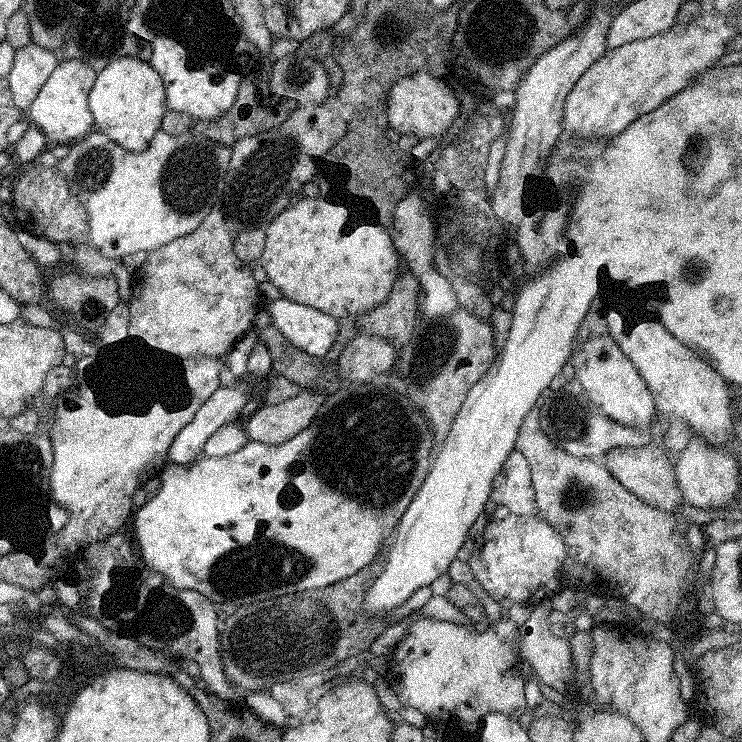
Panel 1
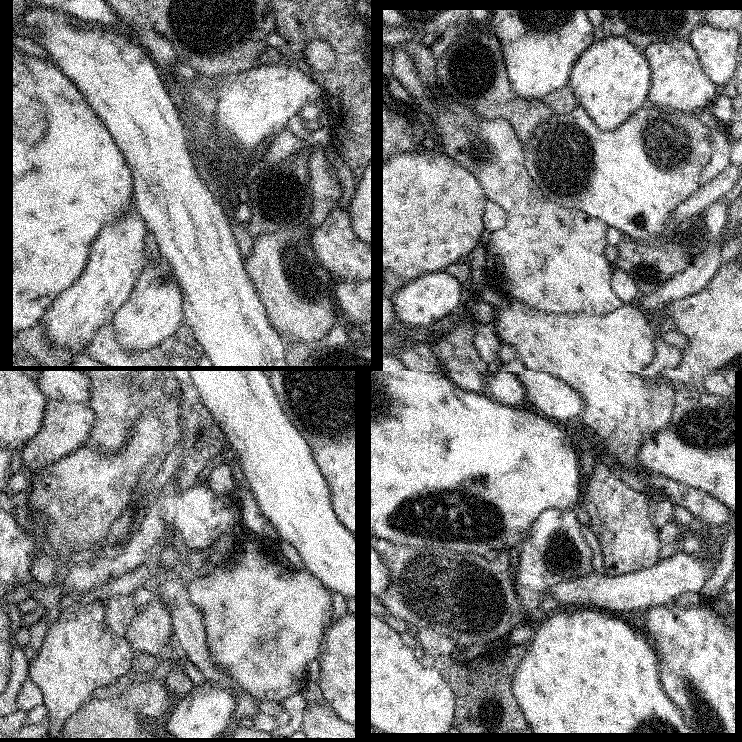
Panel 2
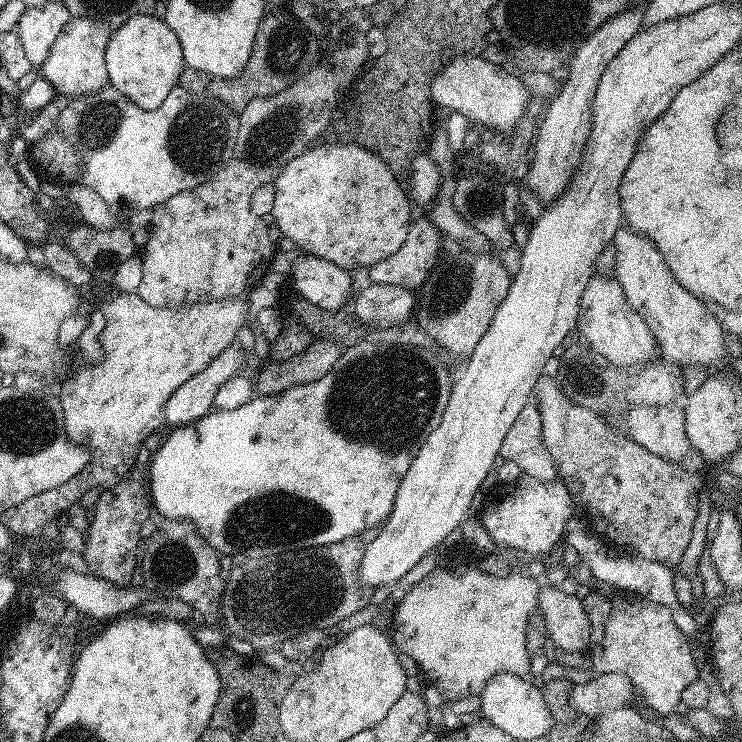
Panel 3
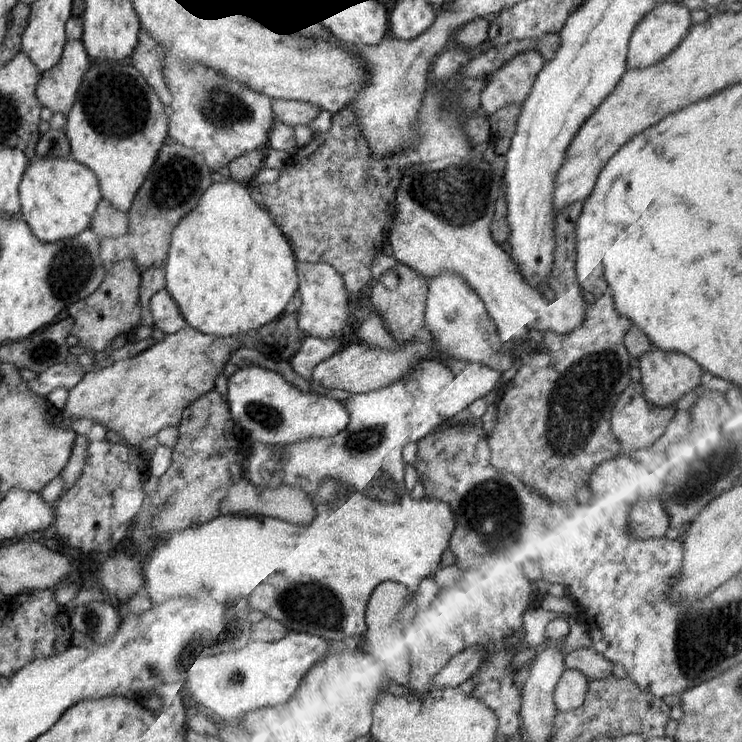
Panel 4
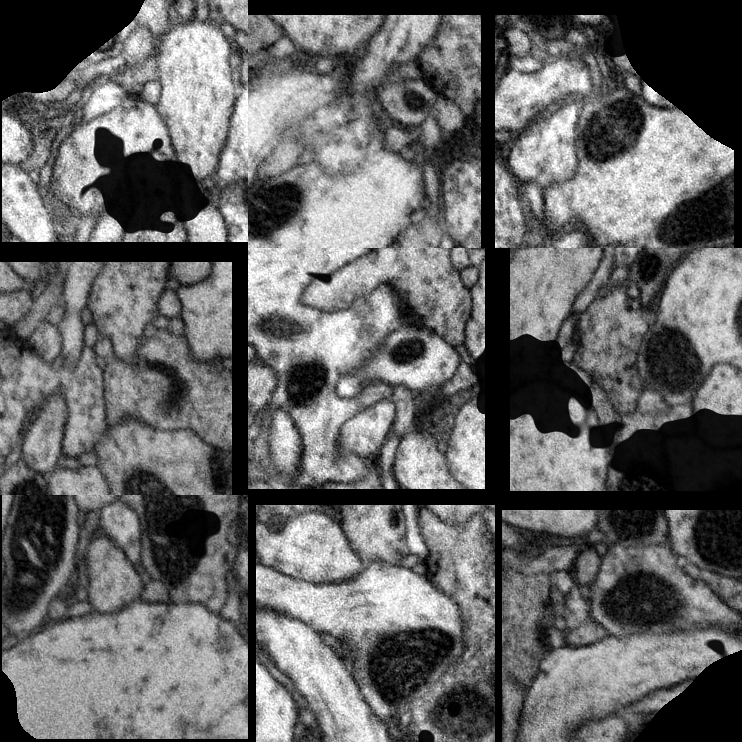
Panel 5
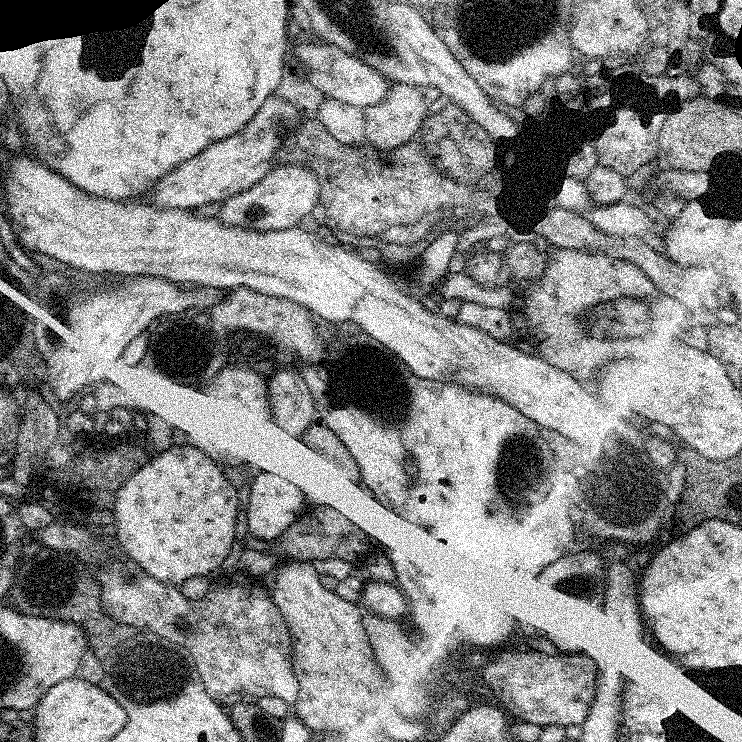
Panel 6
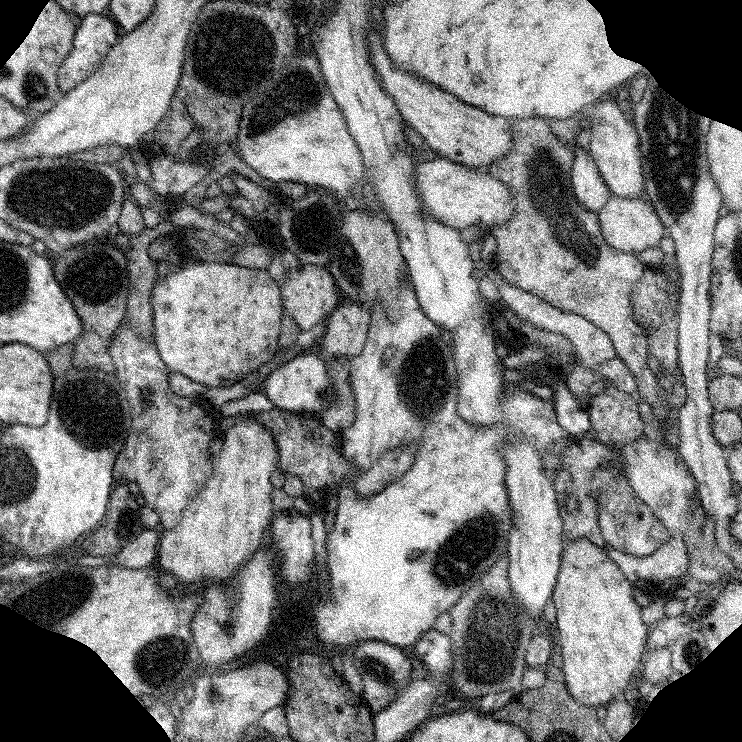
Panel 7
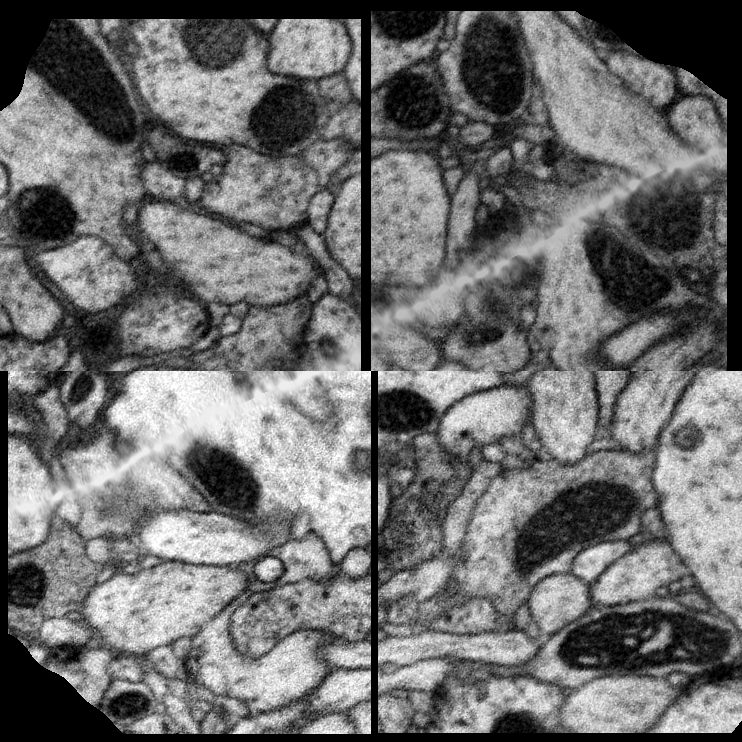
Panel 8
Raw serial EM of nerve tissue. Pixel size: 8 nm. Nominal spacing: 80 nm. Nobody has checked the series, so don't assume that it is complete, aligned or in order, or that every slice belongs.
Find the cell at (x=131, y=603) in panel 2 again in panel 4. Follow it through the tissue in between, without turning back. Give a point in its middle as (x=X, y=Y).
(x=594, y=666)

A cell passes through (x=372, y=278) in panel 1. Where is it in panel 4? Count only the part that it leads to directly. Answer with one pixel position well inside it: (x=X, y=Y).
(x=229, y=267)

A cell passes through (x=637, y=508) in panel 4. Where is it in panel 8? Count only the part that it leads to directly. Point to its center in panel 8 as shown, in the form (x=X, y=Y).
(x=515, y=648)

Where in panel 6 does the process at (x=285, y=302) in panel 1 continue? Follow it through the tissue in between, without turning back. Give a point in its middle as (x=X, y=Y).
(x=275, y=501)

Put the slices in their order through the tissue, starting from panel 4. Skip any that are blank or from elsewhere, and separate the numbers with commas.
4, 5, 8, 7, 6, 2, 3, 1

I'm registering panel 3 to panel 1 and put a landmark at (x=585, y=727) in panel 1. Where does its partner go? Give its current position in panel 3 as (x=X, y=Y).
(x=593, y=685)

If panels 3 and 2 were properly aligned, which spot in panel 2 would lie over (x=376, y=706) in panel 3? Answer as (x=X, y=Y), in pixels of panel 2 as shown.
(x=350, y=707)

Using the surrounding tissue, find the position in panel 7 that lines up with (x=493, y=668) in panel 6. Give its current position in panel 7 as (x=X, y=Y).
(x=308, y=661)

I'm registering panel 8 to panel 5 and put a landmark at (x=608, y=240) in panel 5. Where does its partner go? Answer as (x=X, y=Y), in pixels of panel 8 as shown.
(x=151, y=192)

